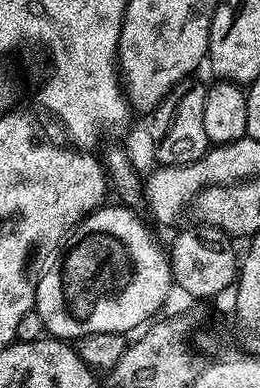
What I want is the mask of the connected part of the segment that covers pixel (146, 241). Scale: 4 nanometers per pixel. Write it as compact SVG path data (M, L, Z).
M114 205L102 206L73 227L67 245L39 280L35 308L52 337L76 340L95 332L128 335L136 326L144 327L169 298L174 280L166 251L157 247L138 215L125 205Z

